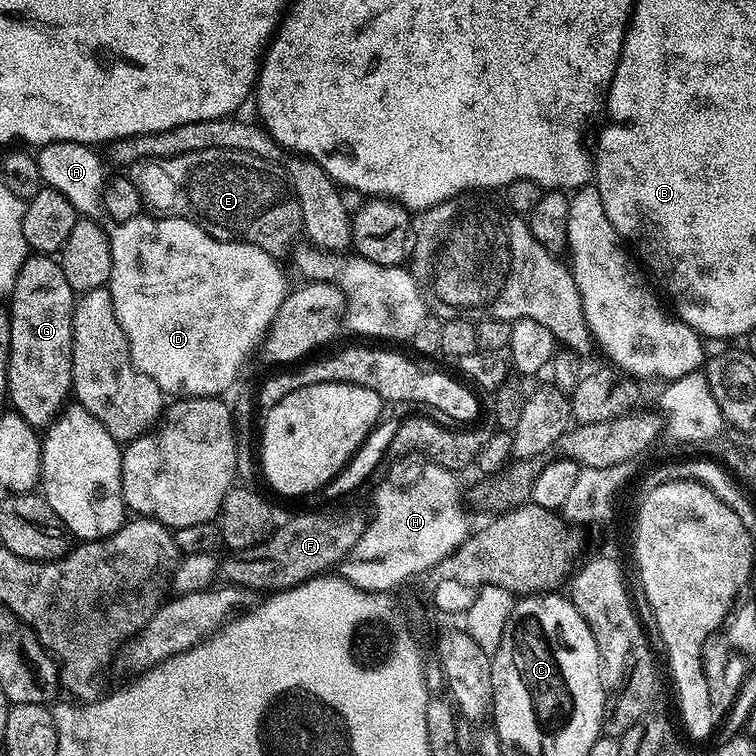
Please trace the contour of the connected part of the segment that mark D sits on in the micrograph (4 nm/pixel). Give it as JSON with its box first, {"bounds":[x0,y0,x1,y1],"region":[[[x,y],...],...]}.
{"bounds":[107,214,286,398],"region":[[[141,214],[130,218],[130,222],[117,224],[108,232],[108,241],[112,250],[112,273],[107,282],[108,293],[114,302],[114,314],[118,318],[118,326],[128,339],[128,349],[132,355],[134,366],[150,378],[162,389],[165,394],[172,398],[191,398],[193,396],[219,397],[240,376],[240,371],[248,364],[248,359],[263,345],[268,328],[274,322],[278,310],[282,306],[286,295],[284,288],[284,272],[281,265],[272,259],[258,246],[243,244],[241,240],[219,240],[208,233],[201,224],[195,224],[181,216],[160,216],[157,218],[152,214]]]}

